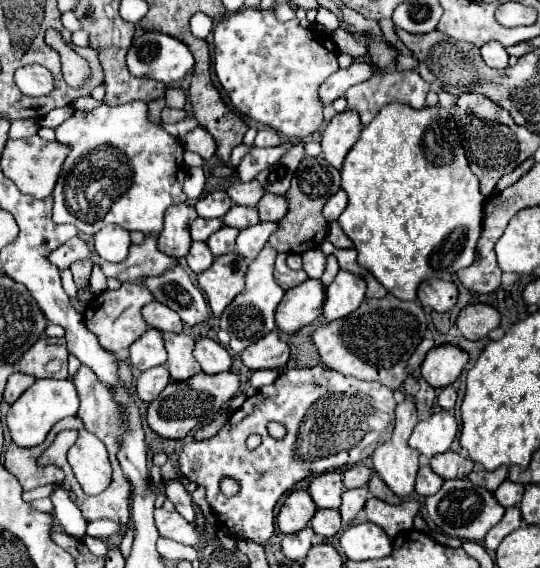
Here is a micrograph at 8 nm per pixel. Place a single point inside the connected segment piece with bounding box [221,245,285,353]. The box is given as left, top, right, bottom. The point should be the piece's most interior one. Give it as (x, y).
(251, 315)

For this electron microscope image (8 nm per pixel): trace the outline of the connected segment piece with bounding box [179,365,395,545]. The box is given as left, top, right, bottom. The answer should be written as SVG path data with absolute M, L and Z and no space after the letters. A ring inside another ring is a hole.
M309 367L309 369L285 369L275 383L269 387L263 387L257 391L257 395L249 397L225 423L225 427L211 439L205 441L191 441L185 443L181 455L179 455L179 467L181 475L185 475L189 481L195 481L197 485L203 485L207 489L207 503L217 515L217 521L221 529L225 529L231 537L239 539L251 539L255 543L267 543L273 535L273 509L279 501L279 497L293 489L295 483L301 479L313 475L319 475L323 471L333 471L341 465L353 465L359 463L365 457L371 457L373 451L389 441L393 431L393 417L395 411L395 399L393 391L383 387L381 383L373 381L361 381L353 377L345 377L329 367ZM279 421L287 427L287 437L283 441L275 441L275 451L247 451L245 439L253 433L257 435L269 435L267 423ZM221 477L235 477L241 483L241 491L233 497L225 497L219 491Z

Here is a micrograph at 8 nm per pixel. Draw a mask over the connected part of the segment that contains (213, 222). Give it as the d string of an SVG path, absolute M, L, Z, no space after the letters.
M197 217L191 223L191 239L193 241L207 241L209 235L219 231L221 227L223 227L221 219L203 219L203 217Z

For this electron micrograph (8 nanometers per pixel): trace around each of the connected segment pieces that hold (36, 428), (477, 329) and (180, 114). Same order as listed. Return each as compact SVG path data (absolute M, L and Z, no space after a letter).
M37 379L35 385L31 385L9 409L7 413L7 427L11 433L11 439L19 447L35 447L43 443L47 433L55 423L69 415L77 415L79 409L79 395L71 379L59 381L59 379Z
M471 303L465 309L461 309L457 317L457 327L461 335L469 341L479 341L489 335L489 331L497 329L501 321L501 315L495 307L487 303Z
M165 107L163 113L161 113L161 119L163 119L165 123L179 123L179 121L183 121L185 117L187 117L187 111L185 111L185 109L169 109L169 107Z

